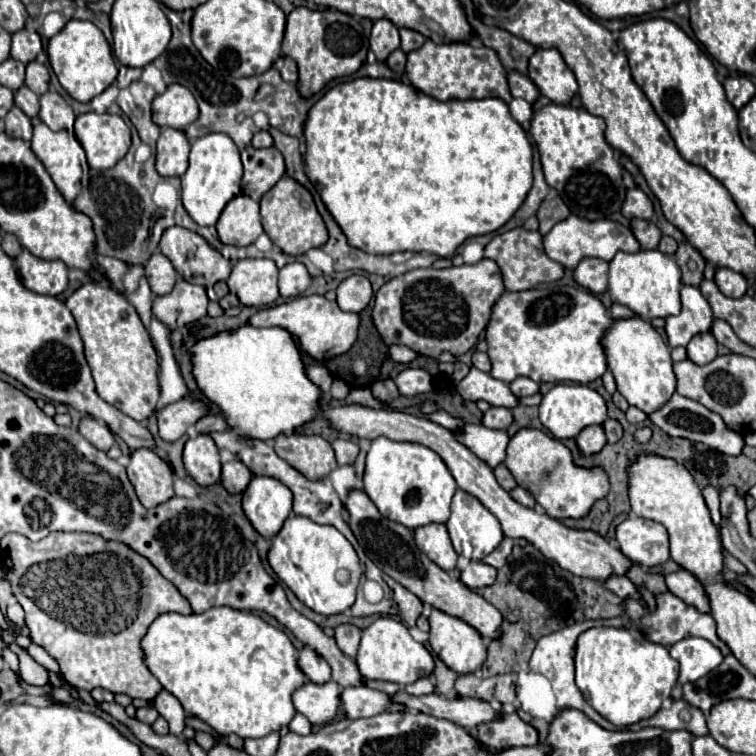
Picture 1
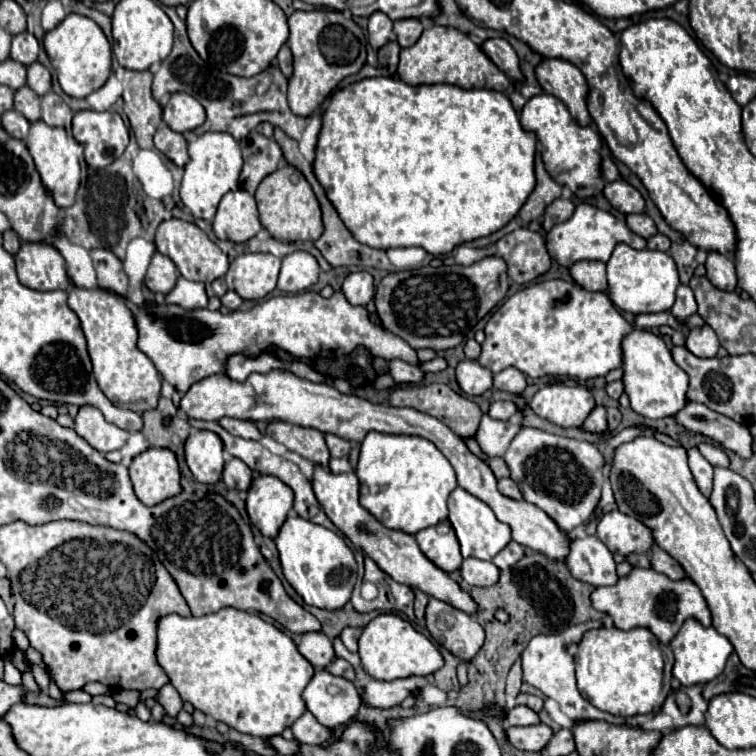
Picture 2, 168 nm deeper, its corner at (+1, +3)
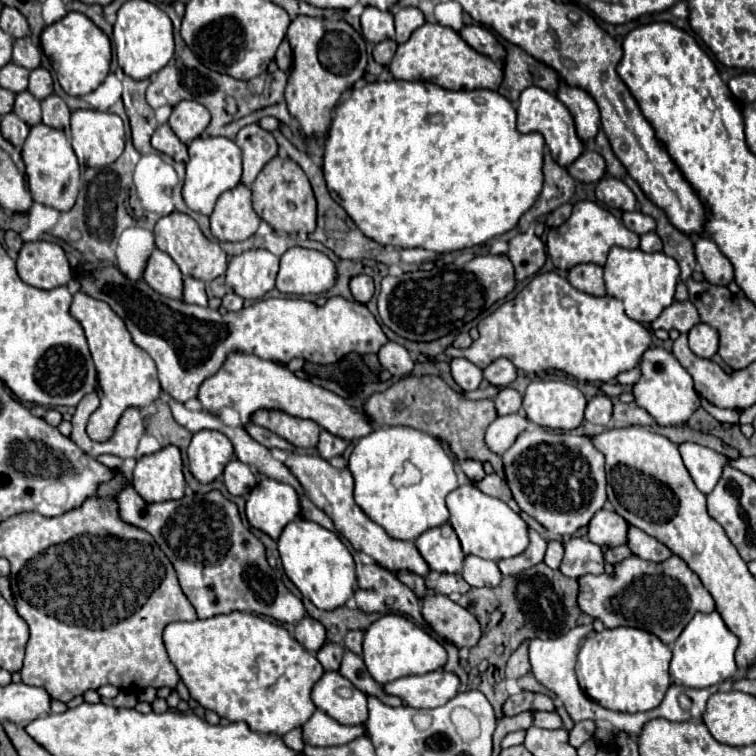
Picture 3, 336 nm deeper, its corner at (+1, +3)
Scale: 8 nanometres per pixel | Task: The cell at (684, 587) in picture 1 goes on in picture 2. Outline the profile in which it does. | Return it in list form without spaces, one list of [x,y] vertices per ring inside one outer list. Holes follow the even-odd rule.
[[[653,546],[653,550],[651,550],[651,566],[655,572],[661,572],[661,574],[669,576],[671,580],[685,578],[685,570],[679,566],[679,562],[675,558],[671,558],[659,546]]]

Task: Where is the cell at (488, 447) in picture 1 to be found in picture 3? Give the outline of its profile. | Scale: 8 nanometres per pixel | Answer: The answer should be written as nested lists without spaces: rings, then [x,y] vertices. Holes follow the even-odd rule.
[[[523,412],[499,416],[495,422],[489,424],[489,428],[485,432],[485,442],[487,442],[489,450],[493,450],[495,454],[503,454],[527,426],[529,426],[529,422],[523,416]]]

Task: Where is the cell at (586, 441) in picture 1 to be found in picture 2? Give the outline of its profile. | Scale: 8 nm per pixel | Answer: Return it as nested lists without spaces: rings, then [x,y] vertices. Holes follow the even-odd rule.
[[[597,406],[589,416],[587,416],[587,420],[583,422],[583,426],[581,426],[583,430],[587,430],[587,432],[595,432],[595,434],[601,434],[601,432],[605,432],[607,430],[607,418],[605,418],[605,408],[601,408],[601,406]]]

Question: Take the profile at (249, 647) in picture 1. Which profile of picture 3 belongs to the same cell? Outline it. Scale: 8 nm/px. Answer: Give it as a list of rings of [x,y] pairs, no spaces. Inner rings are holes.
[[[231,612],[195,622],[171,622],[163,632],[165,648],[175,664],[181,680],[189,688],[191,696],[203,706],[217,712],[229,722],[245,720],[251,730],[263,734],[287,734],[289,730],[303,726],[317,710],[311,700],[313,684],[325,674],[323,666],[313,652],[305,650],[291,634],[275,622],[263,620],[247,612]]]

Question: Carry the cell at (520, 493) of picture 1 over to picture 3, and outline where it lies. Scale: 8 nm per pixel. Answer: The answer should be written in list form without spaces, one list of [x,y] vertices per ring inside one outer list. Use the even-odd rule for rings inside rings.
[[[487,474],[483,480],[473,482],[473,486],[477,486],[481,492],[485,492],[489,496],[495,496],[495,498],[499,498],[503,502],[509,502],[513,498],[511,490],[509,490],[509,486],[505,482],[505,478],[497,476],[497,474]]]

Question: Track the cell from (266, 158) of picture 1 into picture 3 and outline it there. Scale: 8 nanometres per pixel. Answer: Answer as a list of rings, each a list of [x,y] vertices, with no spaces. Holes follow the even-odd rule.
[[[249,124],[239,130],[235,144],[239,144],[243,152],[243,178],[241,182],[245,186],[251,186],[255,176],[261,172],[261,168],[277,156],[277,142],[271,132],[263,130],[259,124]]]

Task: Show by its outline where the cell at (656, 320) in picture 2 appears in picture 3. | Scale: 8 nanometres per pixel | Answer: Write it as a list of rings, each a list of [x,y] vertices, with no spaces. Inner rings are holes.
[[[689,300],[675,301],[675,306],[671,306],[667,310],[669,310],[669,316],[663,312],[659,318],[653,320],[653,324],[651,324],[653,330],[659,330],[667,322],[669,326],[675,326],[680,333],[688,333],[695,324],[700,322],[697,309]]]

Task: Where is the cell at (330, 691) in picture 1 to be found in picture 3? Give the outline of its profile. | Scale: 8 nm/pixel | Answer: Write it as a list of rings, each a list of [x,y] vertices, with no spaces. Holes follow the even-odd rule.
[[[325,672],[313,686],[315,706],[341,724],[363,724],[367,720],[367,696],[339,672]]]

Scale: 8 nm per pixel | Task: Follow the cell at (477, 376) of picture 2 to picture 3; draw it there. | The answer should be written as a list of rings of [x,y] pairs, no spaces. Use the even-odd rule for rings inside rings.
[[[453,358],[451,360],[451,376],[461,390],[477,390],[479,382],[483,380],[483,372],[471,364],[467,358]]]

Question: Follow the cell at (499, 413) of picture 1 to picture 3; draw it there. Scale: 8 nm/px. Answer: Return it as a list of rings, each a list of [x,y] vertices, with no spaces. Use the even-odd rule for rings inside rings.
[[[509,386],[501,388],[501,392],[495,396],[495,408],[497,408],[499,416],[519,412],[521,410],[521,394]]]

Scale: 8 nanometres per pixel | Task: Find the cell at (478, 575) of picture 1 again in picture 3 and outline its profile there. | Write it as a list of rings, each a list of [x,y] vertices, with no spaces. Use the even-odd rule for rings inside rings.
[[[467,556],[465,566],[461,570],[461,576],[469,586],[497,586],[501,582],[501,570],[497,562],[483,560],[479,556]]]

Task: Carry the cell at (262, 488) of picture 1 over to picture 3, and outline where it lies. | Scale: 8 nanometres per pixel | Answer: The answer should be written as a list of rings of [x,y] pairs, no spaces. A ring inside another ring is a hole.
[[[261,478],[247,498],[247,520],[255,530],[279,538],[283,528],[299,516],[299,498],[289,484]]]

